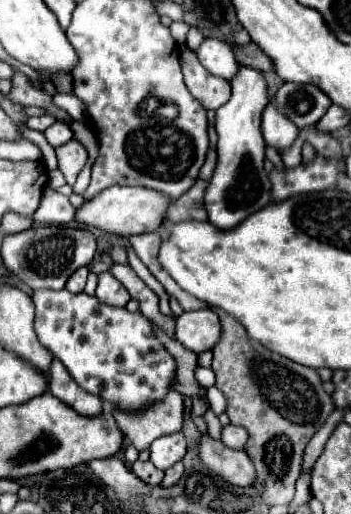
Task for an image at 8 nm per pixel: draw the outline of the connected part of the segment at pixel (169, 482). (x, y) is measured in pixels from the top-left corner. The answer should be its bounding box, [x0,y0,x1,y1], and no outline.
[159,462,183,488]

